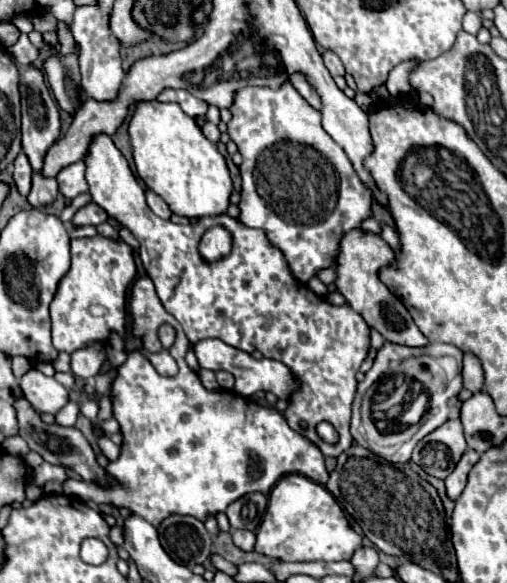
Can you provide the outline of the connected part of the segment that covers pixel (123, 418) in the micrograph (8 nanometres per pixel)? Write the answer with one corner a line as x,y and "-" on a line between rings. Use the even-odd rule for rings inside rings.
143,273
133,283
131,297
129,297
129,315
131,315
131,335
141,341
141,347
131,351
127,355
127,361
117,367
117,377
113,379
113,385
111,385
113,417
119,421
119,427
123,433
119,459
105,467
105,475
111,477
113,483
109,487
103,487
99,481
77,483
75,479
67,479
61,483
65,495
73,495
83,501
91,499
97,505
109,503
115,507
127,507
157,527
167,515
173,515
173,513
193,515
199,521
207,521
209,515
223,513
233,501
237,501
247,493
259,491
267,495
273,489
273,485
283,475
289,475
289,473
305,475
319,485
327,483
329,473
325,469
325,457
321,449
313,441
305,439
301,433
293,431
281,413
269,407
261,407
235,391
225,391
225,389
209,391
203,387
199,375
193,369
189,369
189,365
185,363
185,351
189,347
187,335
183,327
177,323
177,319
169,315
165,307
159,303
155,285
147,273
-
163,323
173,325
177,331
177,339
169,349
171,357
179,365
179,373
175,377
159,375
151,365
151,361
141,353
141,351
149,351
149,353
161,351
157,329

